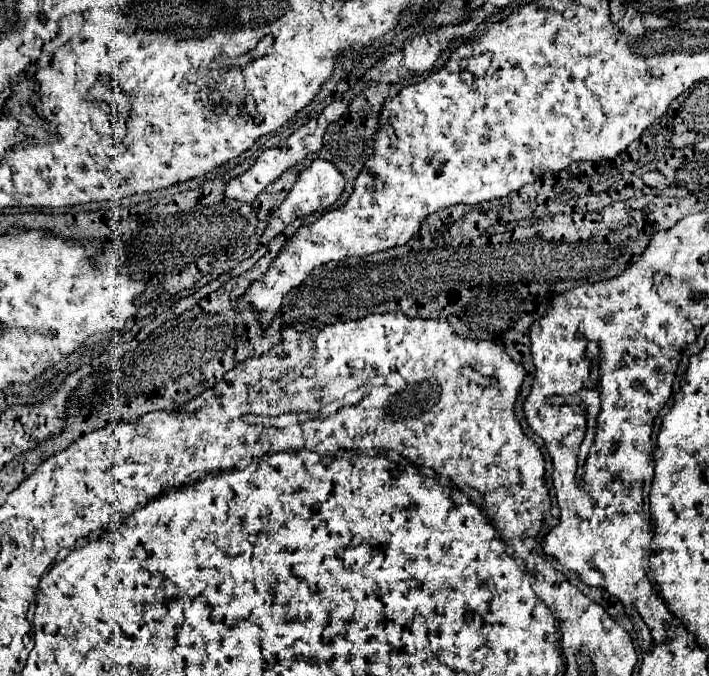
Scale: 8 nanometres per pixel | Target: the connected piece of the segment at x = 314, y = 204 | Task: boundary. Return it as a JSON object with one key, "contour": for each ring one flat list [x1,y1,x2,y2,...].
{"contour":[[313,160,311,166,305,168,305,170,299,174,299,180,297,180,297,184,293,186,293,190,287,194,285,202,275,210,275,216,271,218,267,230,265,230,263,236,261,236,261,246,259,246,257,256,261,256,261,254,267,250,267,244,269,244,277,234,281,234,281,232,285,230,285,226,289,226,289,224,295,222,297,218,305,218,305,216,309,216,309,214,313,214,313,212,331,208,331,206,339,200,339,196,343,194,343,188,345,188,345,178,343,178,343,174,335,168,335,164,331,164,331,162,327,162,327,160]]}

